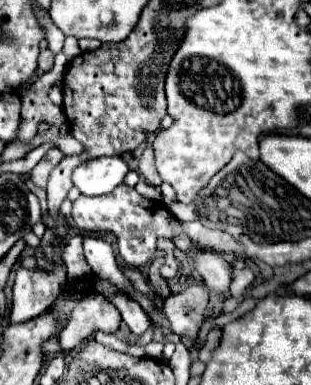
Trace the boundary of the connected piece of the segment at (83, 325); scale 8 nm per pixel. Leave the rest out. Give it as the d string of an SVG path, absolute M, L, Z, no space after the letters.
M88 293L72 311L68 325L60 335L62 351L70 351L80 347L82 341L94 339L94 331L100 329L104 333L114 333L120 325L118 309L100 293Z

